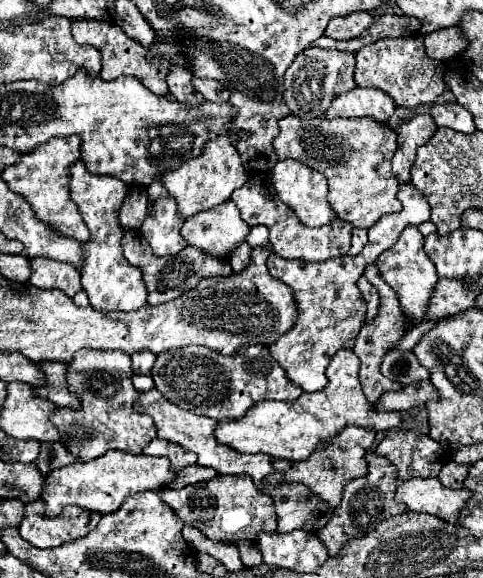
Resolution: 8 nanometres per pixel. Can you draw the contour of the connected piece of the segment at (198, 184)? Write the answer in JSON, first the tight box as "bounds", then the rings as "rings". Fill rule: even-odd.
{"bounds":[161,136,247,218],"rings":[[[217,136],[209,140],[199,156],[189,158],[177,170],[165,172],[161,176],[161,184],[165,186],[167,194],[177,202],[177,210],[181,218],[189,218],[197,212],[203,212],[227,202],[233,190],[241,188],[245,182],[247,182],[247,172],[243,168],[241,156],[225,136]]]}

